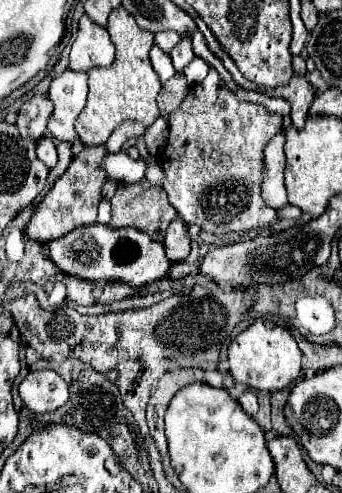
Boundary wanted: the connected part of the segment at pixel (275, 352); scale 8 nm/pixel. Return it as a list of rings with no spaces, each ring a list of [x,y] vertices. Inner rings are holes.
[[[255,320],[229,346],[229,372],[237,384],[271,394],[297,380],[301,370],[301,356],[303,354],[289,328],[271,320]]]

